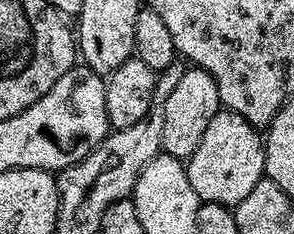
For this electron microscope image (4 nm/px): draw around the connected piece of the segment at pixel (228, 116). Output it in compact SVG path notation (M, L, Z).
M227 109L212 118L198 141L198 149L186 160L190 189L201 203L217 203L223 207L236 208L247 197L250 189L258 185L264 174L264 139L261 132L238 113Z

